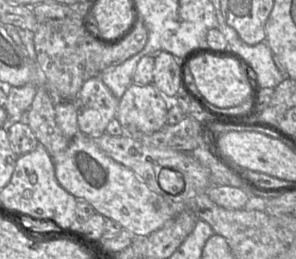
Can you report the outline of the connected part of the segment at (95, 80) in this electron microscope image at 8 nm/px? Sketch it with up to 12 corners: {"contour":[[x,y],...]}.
{"contour":[[99,76],[73,101],[80,134],[98,138],[119,100]]}

